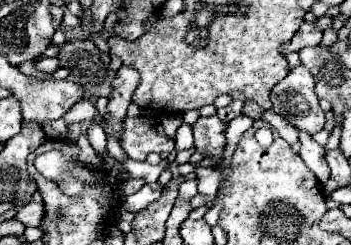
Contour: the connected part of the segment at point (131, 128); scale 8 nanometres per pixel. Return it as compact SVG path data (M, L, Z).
M126 117L120 133L120 147L136 161L144 161L148 153L170 153L174 141L166 137L162 125L150 117Z

